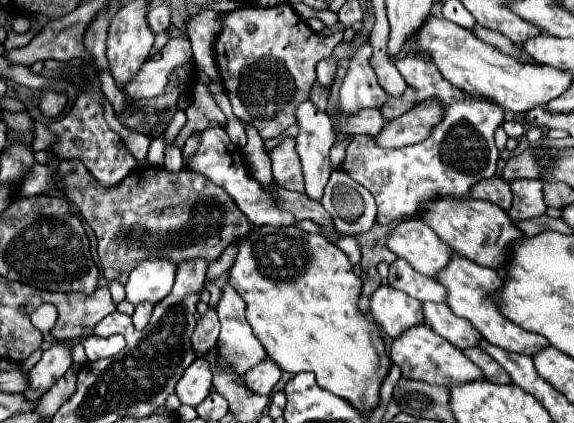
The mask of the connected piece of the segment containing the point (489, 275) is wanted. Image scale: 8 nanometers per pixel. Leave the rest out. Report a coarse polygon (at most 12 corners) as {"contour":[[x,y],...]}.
{"contour":[[454,256],[438,278],[448,306],[508,352],[550,342],[510,322],[494,294],[496,270]]}

